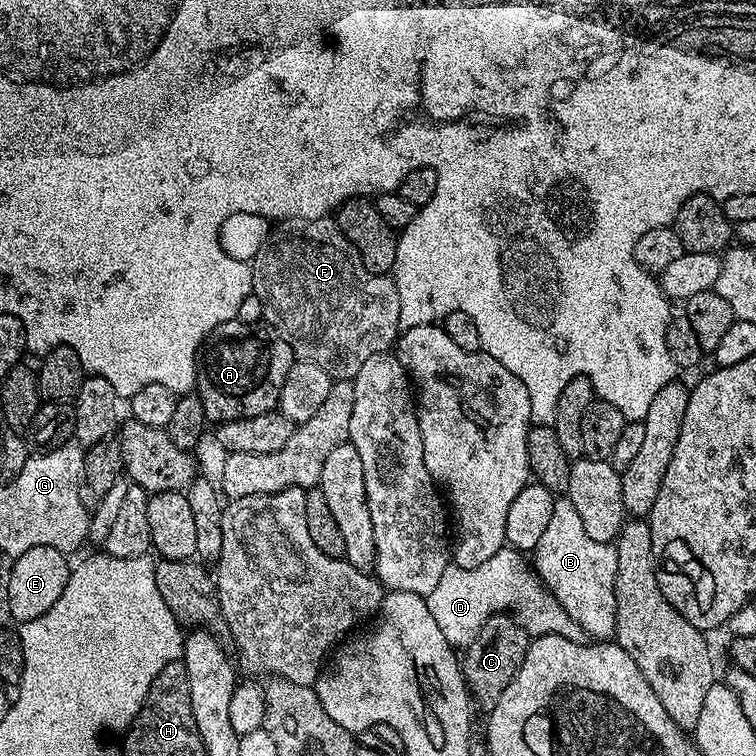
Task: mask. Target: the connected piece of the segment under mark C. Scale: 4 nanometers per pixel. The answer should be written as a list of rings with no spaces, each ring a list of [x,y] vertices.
[[[494,615],[481,627],[477,637],[462,652],[464,681],[468,683],[471,699],[484,710],[490,710],[502,698],[502,690],[510,686],[514,674],[526,658],[530,637],[526,629],[511,615]]]

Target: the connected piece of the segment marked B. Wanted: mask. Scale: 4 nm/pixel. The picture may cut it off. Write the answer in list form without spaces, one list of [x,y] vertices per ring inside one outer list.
[[[566,496],[555,499],[554,511],[550,516],[549,525],[546,526],[541,541],[538,542],[538,546],[532,553],[532,566],[549,591],[587,635],[604,640],[615,633],[617,614],[617,552],[615,545],[594,541],[590,534],[586,533],[578,510],[574,509],[573,503]]]

